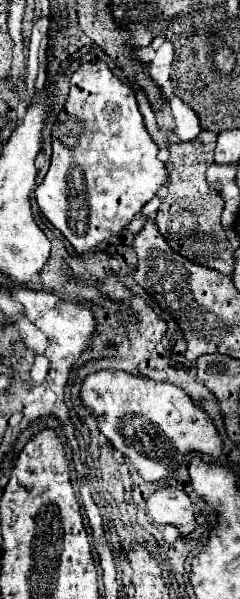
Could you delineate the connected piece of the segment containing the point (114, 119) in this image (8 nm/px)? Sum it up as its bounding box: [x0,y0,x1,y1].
[36,61,166,253]

